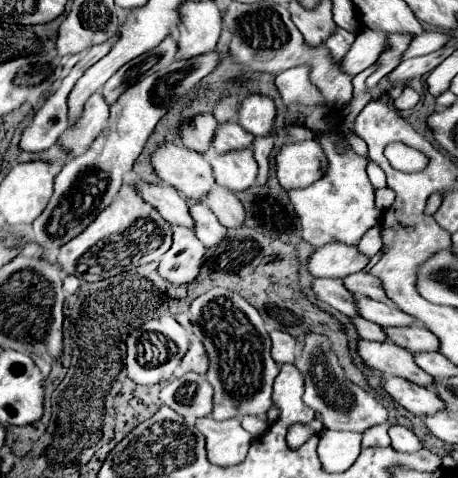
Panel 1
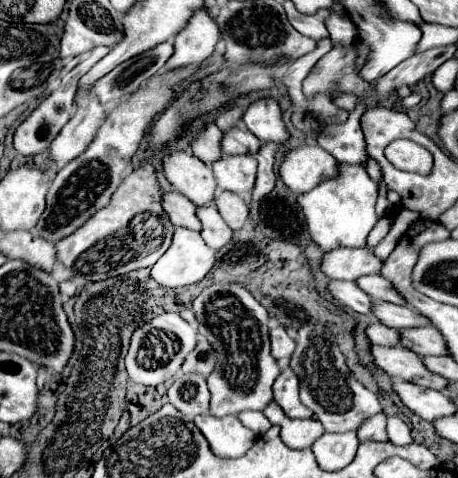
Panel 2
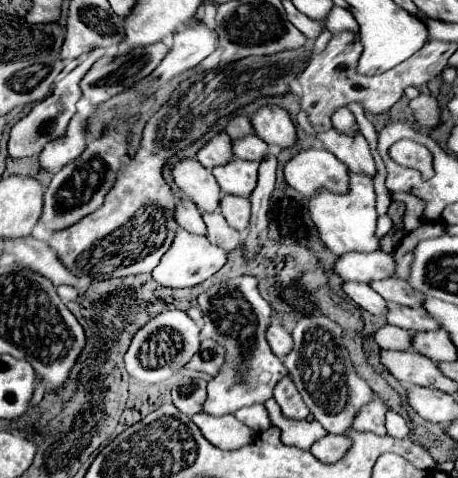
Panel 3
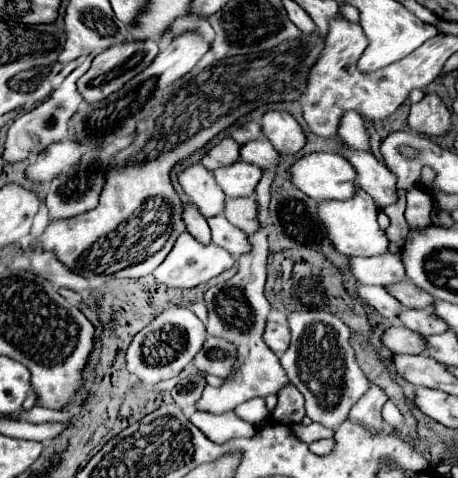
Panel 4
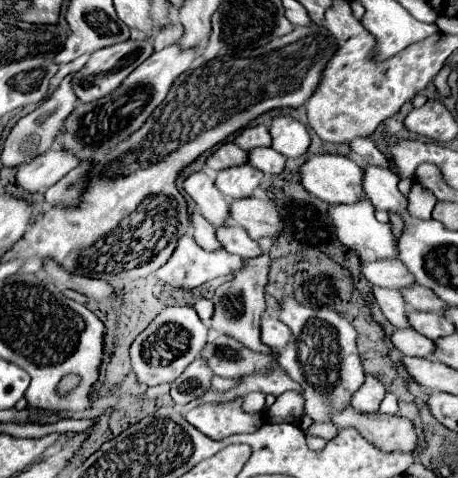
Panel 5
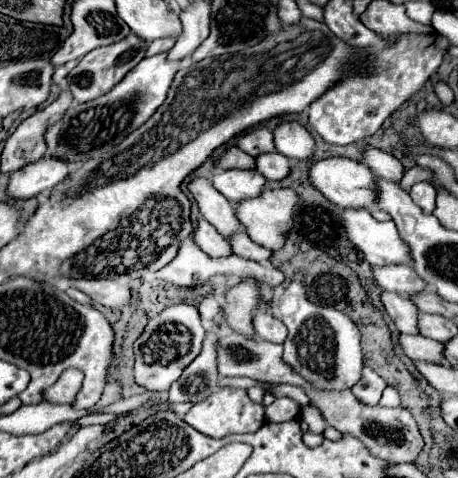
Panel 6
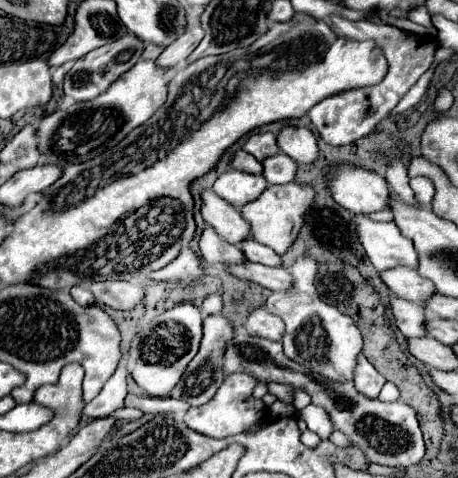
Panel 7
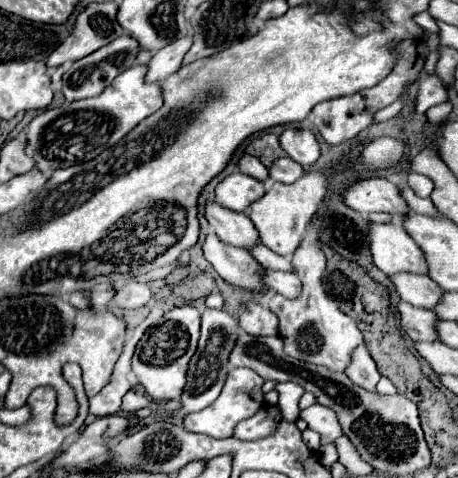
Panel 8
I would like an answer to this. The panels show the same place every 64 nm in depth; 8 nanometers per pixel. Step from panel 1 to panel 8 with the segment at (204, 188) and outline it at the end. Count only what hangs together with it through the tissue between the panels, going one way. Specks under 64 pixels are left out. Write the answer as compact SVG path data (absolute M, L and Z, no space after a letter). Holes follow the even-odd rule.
M208 202L206 220L216 232L216 236L230 246L250 248L252 244L256 244L256 228L244 212L234 212L220 206L218 202Z

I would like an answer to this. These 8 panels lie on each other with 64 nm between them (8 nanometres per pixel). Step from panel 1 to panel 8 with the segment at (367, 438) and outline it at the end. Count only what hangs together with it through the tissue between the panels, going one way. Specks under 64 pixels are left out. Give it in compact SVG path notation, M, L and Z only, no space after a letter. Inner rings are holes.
M360 344L356 352L352 352L352 364L348 366L346 376L352 378L352 382L358 384L360 388L366 388L368 392L376 392L380 372L376 370L376 364L370 360L370 354L364 344Z

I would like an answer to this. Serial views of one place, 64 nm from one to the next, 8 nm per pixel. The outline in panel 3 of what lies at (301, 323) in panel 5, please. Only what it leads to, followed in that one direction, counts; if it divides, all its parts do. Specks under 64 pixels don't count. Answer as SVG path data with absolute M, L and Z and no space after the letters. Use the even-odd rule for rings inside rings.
M308 316L298 320L292 338L294 348L286 356L284 366L292 374L298 392L302 394L314 420L318 420L326 432L344 434L352 428L356 414L374 400L374 392L352 368L350 356L342 346L342 328L324 316Z

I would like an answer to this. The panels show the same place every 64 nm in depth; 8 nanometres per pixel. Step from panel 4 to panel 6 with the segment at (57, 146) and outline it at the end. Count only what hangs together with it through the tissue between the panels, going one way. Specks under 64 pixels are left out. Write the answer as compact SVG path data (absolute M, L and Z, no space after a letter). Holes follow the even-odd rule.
M54 156L40 158L38 162L32 162L10 176L8 194L14 198L30 198L40 194L42 190L56 186L70 174L68 164L68 160L58 160Z

